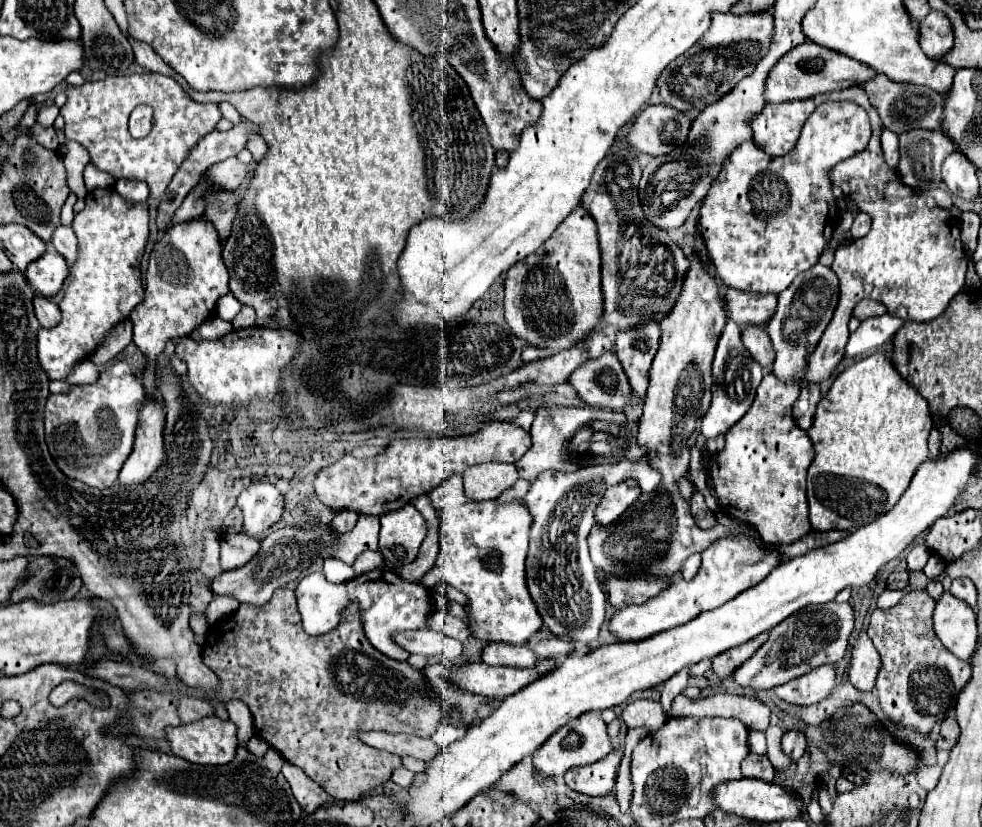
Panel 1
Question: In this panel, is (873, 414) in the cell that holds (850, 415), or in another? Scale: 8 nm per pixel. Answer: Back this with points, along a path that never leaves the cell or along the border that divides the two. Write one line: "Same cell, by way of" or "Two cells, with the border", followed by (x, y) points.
Same cell, by way of (861, 410)

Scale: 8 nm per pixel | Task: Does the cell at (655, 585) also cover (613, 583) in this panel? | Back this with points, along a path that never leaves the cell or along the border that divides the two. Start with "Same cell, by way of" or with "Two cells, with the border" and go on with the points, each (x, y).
Same cell, by way of (634, 589)

